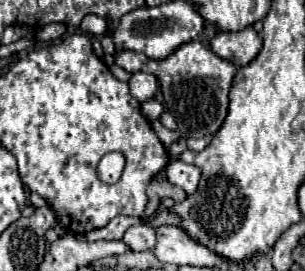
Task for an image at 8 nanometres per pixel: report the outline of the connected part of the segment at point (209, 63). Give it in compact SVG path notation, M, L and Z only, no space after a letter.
M199 40L181 44L177 50L173 50L163 60L149 60L141 52L121 52L121 54L117 54L115 62L129 73L143 70L143 72L151 72L153 76L157 76L157 80L163 88L165 108L175 118L177 128L181 130L181 136L183 136L181 142L177 142L169 148L169 152L173 156L187 150L187 146L185 146L187 138L203 138L205 134L215 134L221 128L221 124L227 116L227 108L229 108L227 96L229 96L231 80L233 80L237 68L229 60L223 60L215 52L205 48Z

